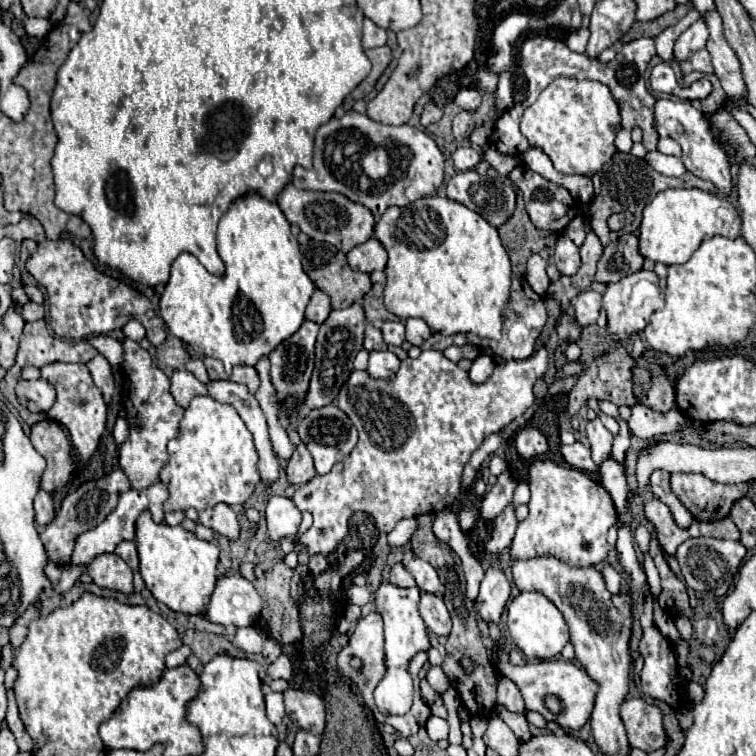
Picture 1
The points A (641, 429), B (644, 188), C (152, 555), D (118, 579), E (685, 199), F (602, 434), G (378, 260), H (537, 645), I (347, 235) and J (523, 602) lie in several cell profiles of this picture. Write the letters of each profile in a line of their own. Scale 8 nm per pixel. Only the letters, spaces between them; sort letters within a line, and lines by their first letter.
A
B
C
D
E
F
G
H J
I

